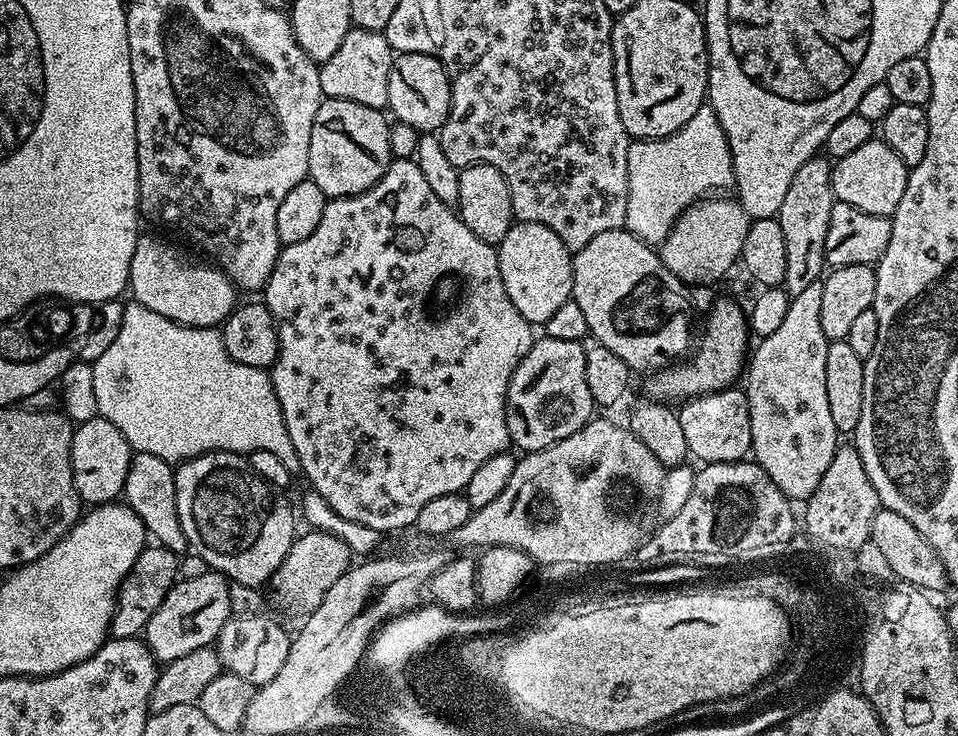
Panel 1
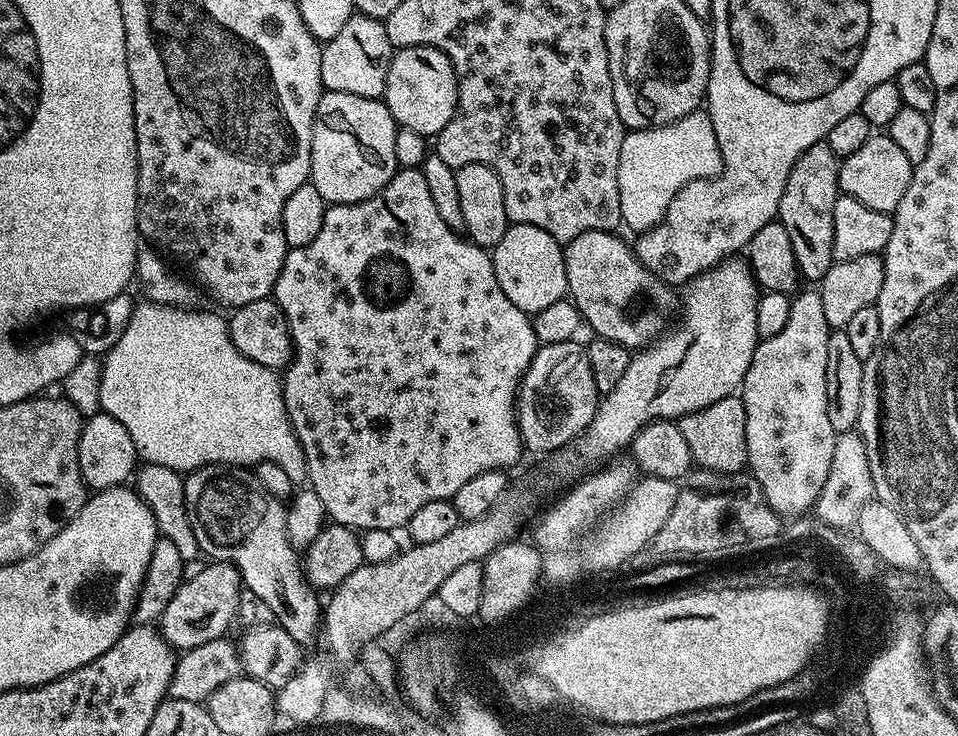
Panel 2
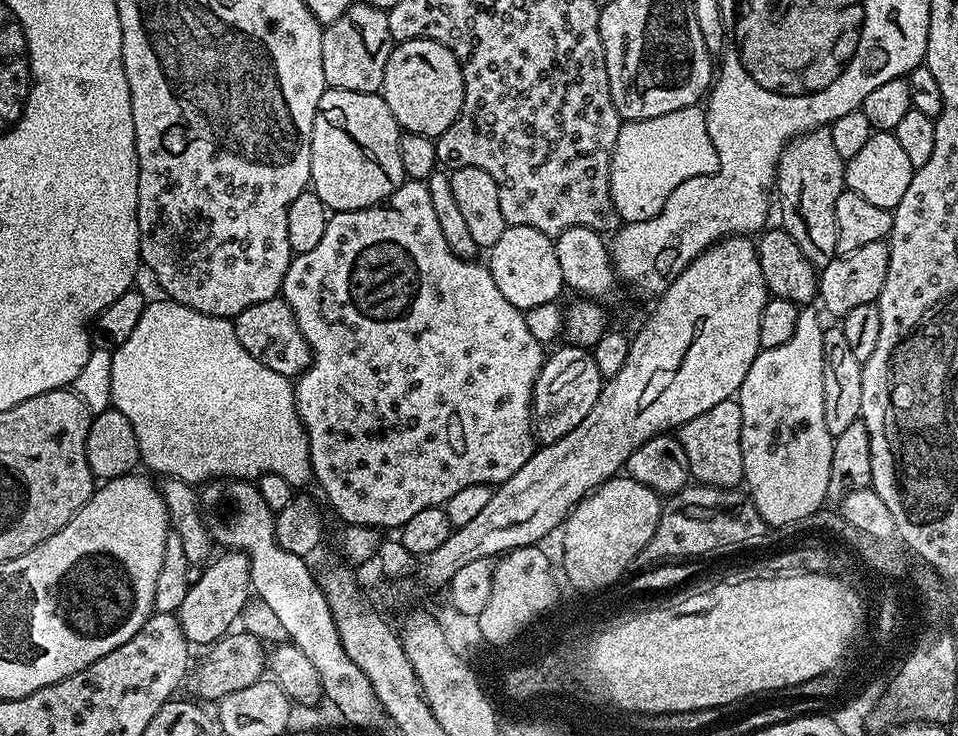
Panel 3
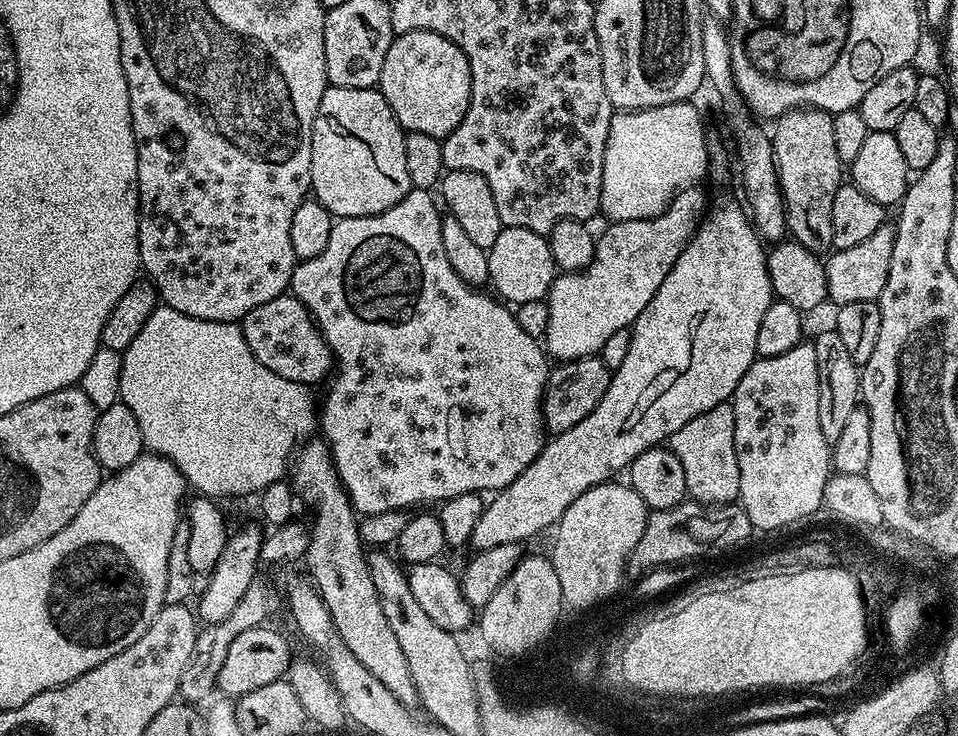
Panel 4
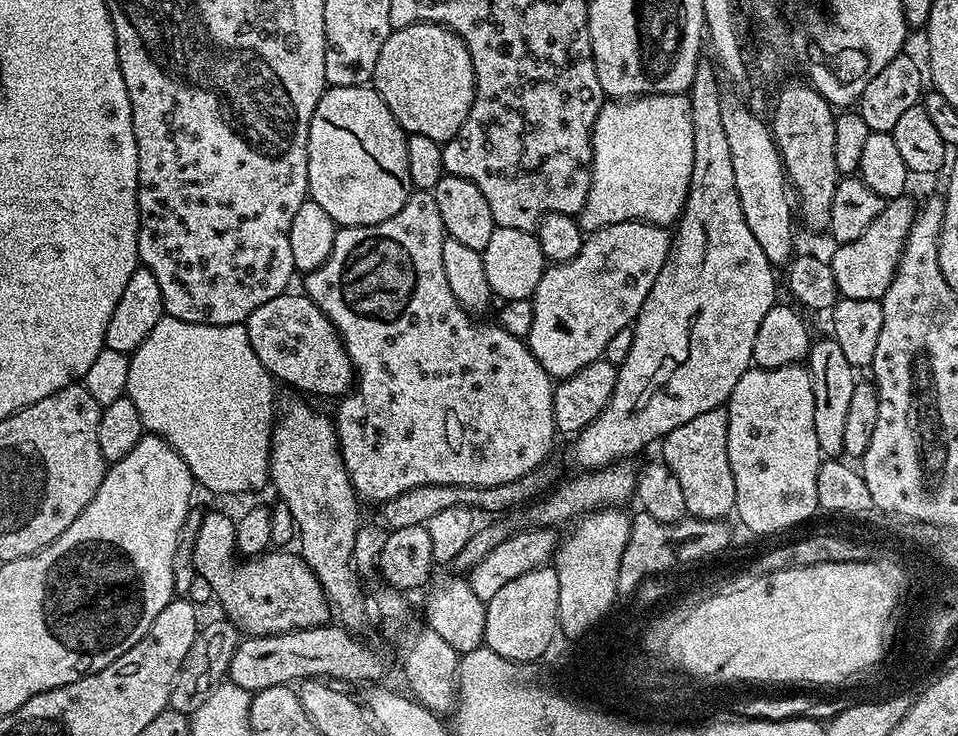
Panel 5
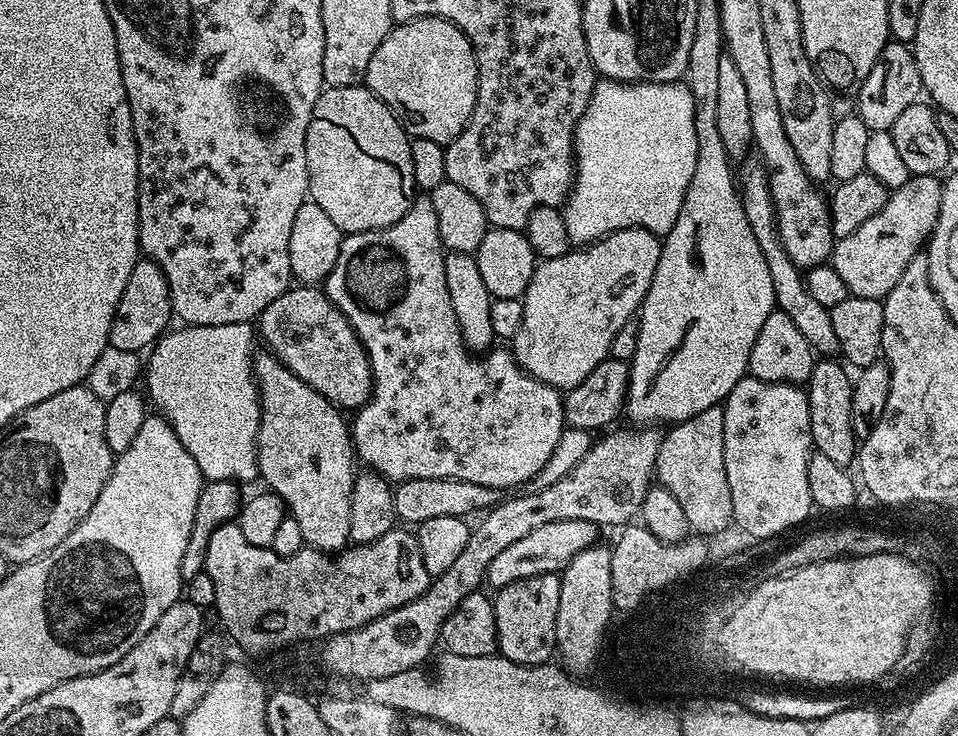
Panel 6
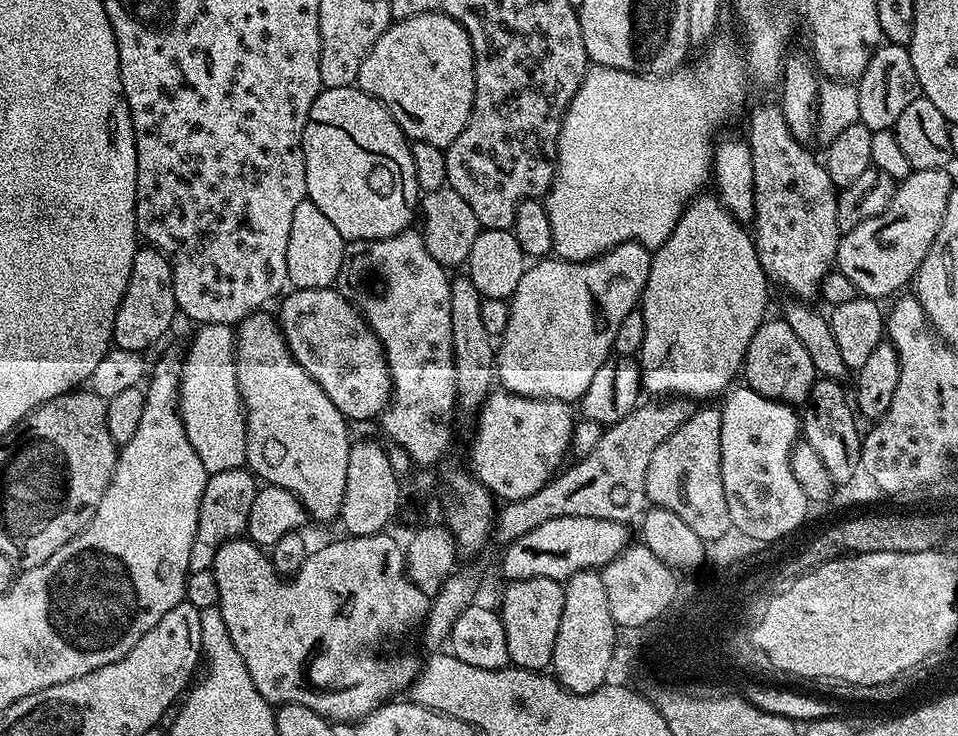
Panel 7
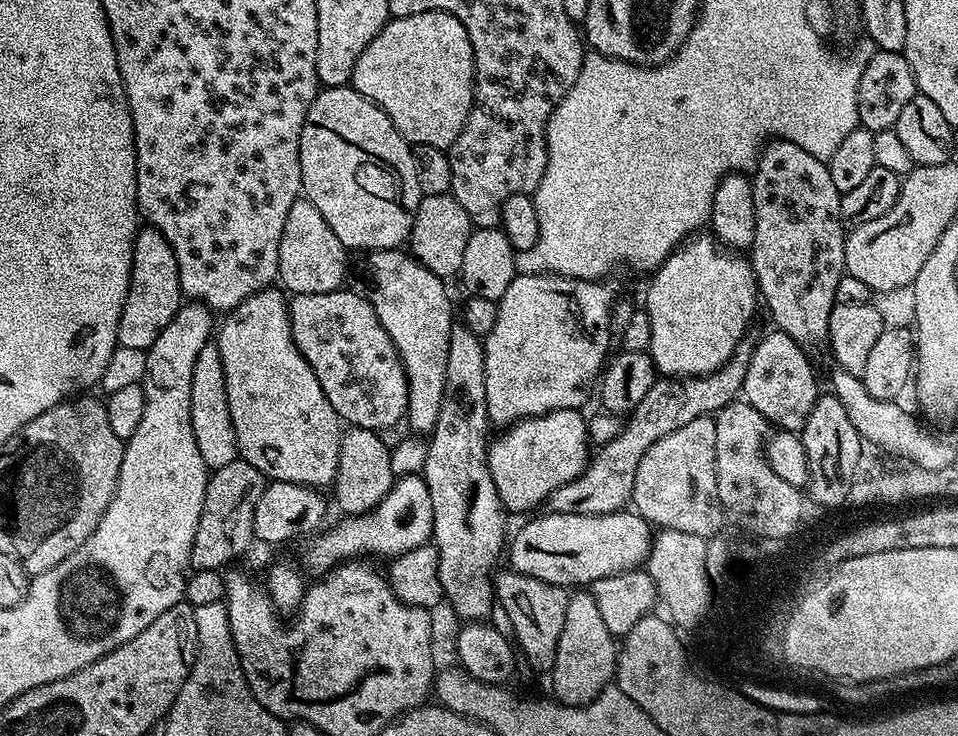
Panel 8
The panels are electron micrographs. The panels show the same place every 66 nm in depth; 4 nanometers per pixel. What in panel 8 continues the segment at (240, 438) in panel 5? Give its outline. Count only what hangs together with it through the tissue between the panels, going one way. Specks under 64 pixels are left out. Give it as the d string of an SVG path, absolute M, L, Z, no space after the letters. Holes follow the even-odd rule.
M212 342L204 347L202 354L198 354L198 362L194 366L192 425L194 442L198 442L198 454L202 454L202 462L209 470L221 468L237 460L236 435L234 426L230 422L230 406L226 402L222 358L218 354L215 343Z

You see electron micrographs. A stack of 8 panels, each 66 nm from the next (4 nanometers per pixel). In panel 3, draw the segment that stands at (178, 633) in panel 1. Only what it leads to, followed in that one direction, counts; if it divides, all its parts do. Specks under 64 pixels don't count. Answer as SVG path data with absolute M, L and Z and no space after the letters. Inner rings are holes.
M224 550L219 554L220 557L217 555L205 567L202 578L188 585L188 593L178 613L182 630L192 646L211 646L220 637L227 636L233 625L241 619L241 612L250 599L252 579L248 555L242 550Z

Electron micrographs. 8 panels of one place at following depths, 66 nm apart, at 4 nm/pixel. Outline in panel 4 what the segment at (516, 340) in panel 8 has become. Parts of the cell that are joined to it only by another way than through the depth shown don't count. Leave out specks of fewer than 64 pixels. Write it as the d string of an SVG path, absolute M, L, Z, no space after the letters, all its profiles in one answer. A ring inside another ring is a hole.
M700 186L681 188L664 212L645 220L618 220L609 223L604 233L595 237L596 249L592 261L578 272L560 272L556 281L550 286L546 297L548 317L546 330L542 337L543 347L547 355L556 362L577 360L583 356L595 356L599 353L602 342L608 341L614 330L631 328L632 323L646 310L646 302L654 298L658 286L670 274L674 262L678 262L678 254L690 242L700 221L704 219L706 203L704 192Z

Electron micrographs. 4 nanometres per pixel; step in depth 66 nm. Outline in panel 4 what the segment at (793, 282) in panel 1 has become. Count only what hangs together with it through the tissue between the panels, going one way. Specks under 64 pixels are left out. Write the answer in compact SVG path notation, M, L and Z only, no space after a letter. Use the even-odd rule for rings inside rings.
M791 108L789 112L783 112L782 115L775 117L776 129L771 129L770 132L772 156L776 159L776 173L780 179L780 193L784 199L784 213L788 219L788 231L791 239L817 254L827 253L832 248L834 194L838 194L846 176L845 165L840 163L838 149L834 143L832 118L833 113L823 112L817 108Z

